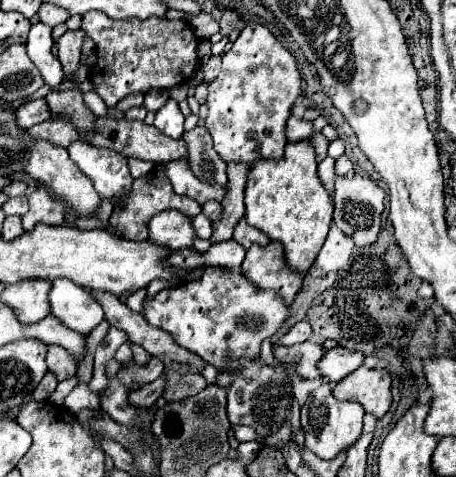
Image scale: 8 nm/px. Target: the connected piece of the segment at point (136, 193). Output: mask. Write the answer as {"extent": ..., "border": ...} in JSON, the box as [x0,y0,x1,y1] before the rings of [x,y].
{"extent":[110,165,200,241],"border":[[[156,165],[154,171],[150,171],[148,175],[140,177],[140,179],[134,179],[130,197],[126,197],[126,201],[120,201],[120,203],[114,207],[114,213],[112,213],[112,217],[110,217],[110,225],[112,225],[118,233],[122,233],[122,237],[134,239],[134,241],[142,241],[142,239],[148,237],[148,223],[150,223],[150,219],[152,219],[156,213],[166,211],[166,209],[180,209],[180,211],[186,213],[188,217],[196,217],[196,215],[200,213],[200,205],[198,205],[194,199],[176,195],[176,193],[172,191],[172,185],[170,185],[170,179],[168,179],[166,173],[164,173],[164,167],[162,167],[162,165]]]}

